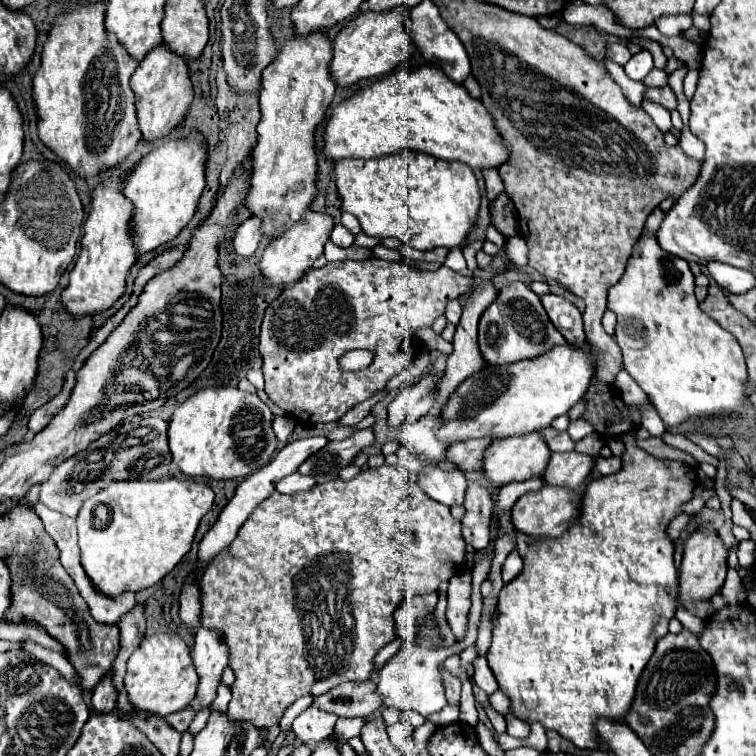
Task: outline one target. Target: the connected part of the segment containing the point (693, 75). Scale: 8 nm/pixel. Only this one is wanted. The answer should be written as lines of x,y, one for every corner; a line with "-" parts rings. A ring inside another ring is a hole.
687,68
687,76
685,76
685,96
687,96
689,100
691,100
691,96
693,96
693,92
695,92
697,80
699,80
699,70

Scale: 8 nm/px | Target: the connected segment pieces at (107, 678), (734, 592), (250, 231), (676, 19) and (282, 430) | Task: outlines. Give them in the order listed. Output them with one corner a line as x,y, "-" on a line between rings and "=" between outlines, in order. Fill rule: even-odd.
107,672
101,682
93,688
93,698
91,704
97,712
111,712
113,706
117,706
117,688
113,684
113,674
=
729,568
729,574
727,574
727,580
721,588
721,594
727,604
729,602
745,602
745,594
741,594
741,578
735,568
=
253,216
237,228
237,234
233,240
237,254
241,254
241,256
253,256
255,254
257,244
261,240
261,224
263,224
263,220
259,216
=
673,14
673,16
657,18
657,28
665,36
679,36
685,30
689,30
691,26
693,24
691,24
691,16
689,14
=
275,416
273,420
273,430
275,430
275,436
281,444
287,444
289,442
289,436
295,428
295,420
289,418
289,416

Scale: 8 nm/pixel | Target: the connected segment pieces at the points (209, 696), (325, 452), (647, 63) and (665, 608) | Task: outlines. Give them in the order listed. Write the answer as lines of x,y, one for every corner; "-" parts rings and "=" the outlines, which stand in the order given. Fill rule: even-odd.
199,628
195,634
195,646
191,650
193,664
199,674
199,690
191,706
195,710
207,708
213,700
213,692
221,680
221,672
229,662
229,646
221,638
221,632
211,628
=
363,428
353,432
345,440
329,440
325,448
317,454
311,454
307,462
299,466
301,474
309,474
317,478
317,482
331,482
339,476
339,470
353,464
355,456
375,442
373,428
=
641,50
625,64
625,72
631,80
643,80
651,70
653,70
653,56
647,50
=
635,436
625,438
625,454
621,456
621,460
623,460
623,468
617,474
601,476
587,486
579,520
575,520
573,526
563,536
559,536
559,538
533,538
533,536
525,536
521,532
515,532
516,549
519,550
525,566
523,566
523,572
515,580
511,580
509,584
505,584
501,588
499,602
497,602
497,616
493,620
493,644
487,654
489,668
493,670
493,674
499,682
499,690
505,692
507,698
511,700
511,714
527,724
541,722
545,726
545,730
555,730
557,734
571,740
581,750
599,750
599,746
603,746
603,740
599,738
599,732
597,732
597,722
601,718
611,720
611,722
623,722
625,714
629,712
629,708
633,704
637,680
639,680
645,664
649,662
657,640
667,634
669,620
675,616
677,586
679,584
677,584
677,570
673,564
673,542
665,534
665,528
679,514
679,506
691,500
691,492
697,486
697,474
693,468
689,468
681,462
675,462
675,460
653,458
651,454
647,454
645,450
641,450
637,446

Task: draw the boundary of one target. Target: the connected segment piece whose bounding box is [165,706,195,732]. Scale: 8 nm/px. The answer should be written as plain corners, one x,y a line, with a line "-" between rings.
187,706
185,710
175,712
175,714
167,716
165,720
167,720
167,722
169,722
177,732
183,732
183,730
187,730
189,724
193,722
193,716
195,716
195,710
191,710
191,706

